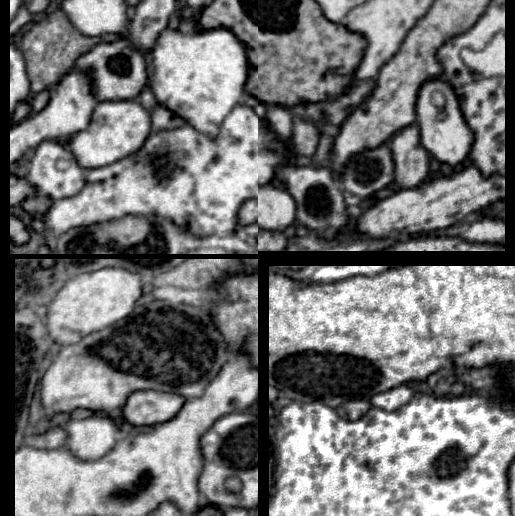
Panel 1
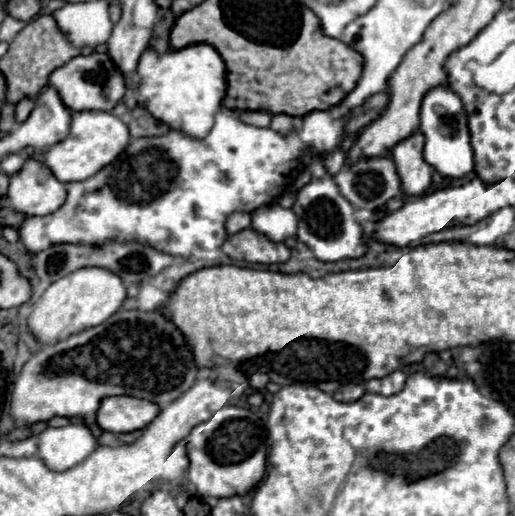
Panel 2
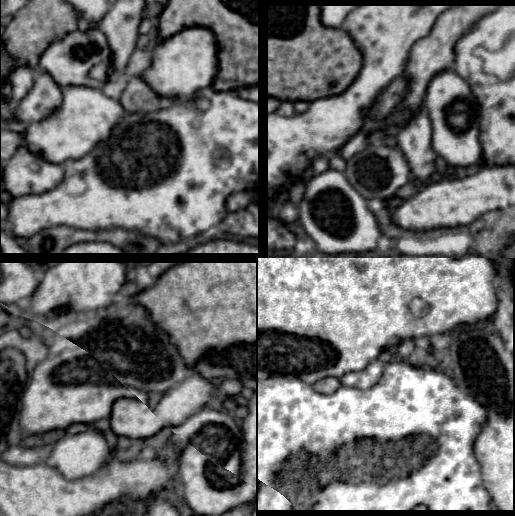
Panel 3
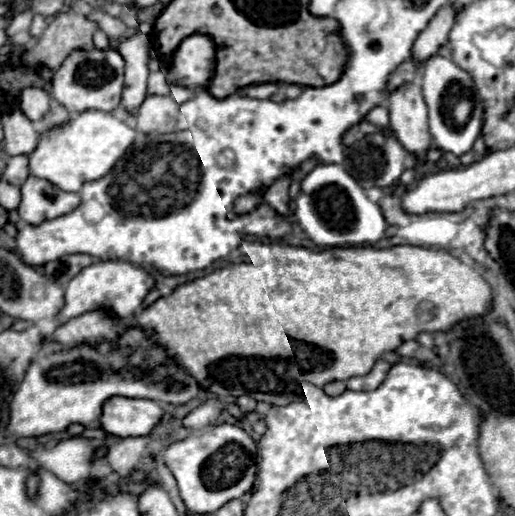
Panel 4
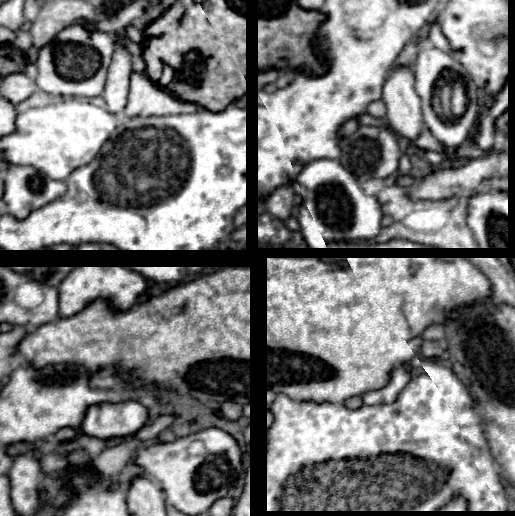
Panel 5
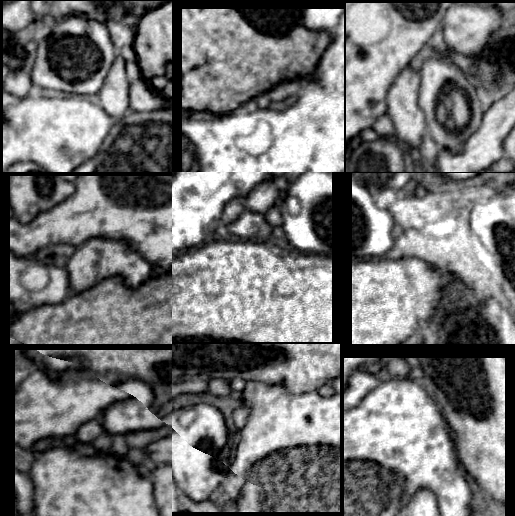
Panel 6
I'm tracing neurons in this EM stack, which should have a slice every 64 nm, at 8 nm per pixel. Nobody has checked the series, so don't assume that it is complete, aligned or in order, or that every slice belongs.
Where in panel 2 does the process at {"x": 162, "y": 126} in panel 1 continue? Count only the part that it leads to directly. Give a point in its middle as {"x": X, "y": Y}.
{"x": 141, "y": 123}

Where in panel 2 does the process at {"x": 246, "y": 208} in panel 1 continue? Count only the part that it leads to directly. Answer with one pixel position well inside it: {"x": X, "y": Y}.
{"x": 235, "y": 222}

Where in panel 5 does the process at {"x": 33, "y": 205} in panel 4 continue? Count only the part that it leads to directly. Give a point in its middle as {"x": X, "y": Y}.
{"x": 26, "y": 188}

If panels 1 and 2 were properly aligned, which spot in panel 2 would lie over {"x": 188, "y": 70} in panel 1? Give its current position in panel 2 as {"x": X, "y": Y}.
{"x": 170, "y": 82}

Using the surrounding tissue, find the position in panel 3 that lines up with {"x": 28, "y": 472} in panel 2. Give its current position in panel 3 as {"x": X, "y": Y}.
{"x": 45, "y": 477}

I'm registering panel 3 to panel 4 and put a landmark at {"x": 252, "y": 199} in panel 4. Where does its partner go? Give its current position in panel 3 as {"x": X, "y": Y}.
{"x": 247, "y": 197}

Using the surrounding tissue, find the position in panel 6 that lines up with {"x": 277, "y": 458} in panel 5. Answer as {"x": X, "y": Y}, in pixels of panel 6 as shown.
{"x": 250, "y": 446}

